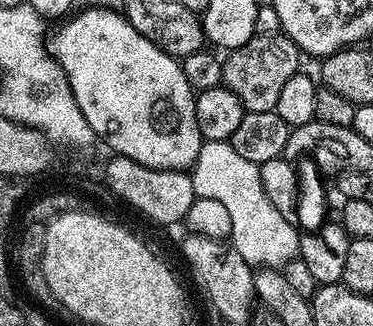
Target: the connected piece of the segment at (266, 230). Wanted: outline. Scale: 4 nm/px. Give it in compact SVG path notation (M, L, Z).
M203 141L200 156L196 156L190 179L194 193L204 200L220 200L232 219L232 232L228 242L244 258L249 266L277 267L287 266L293 258L299 257L298 240L300 230L294 222L284 220L280 212L268 200L264 184L260 182L259 163L244 160L236 153L229 142Z

